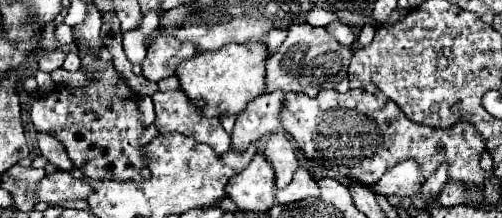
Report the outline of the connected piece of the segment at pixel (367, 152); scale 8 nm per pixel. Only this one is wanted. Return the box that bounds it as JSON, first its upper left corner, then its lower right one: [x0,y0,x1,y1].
[279,85,485,187]

